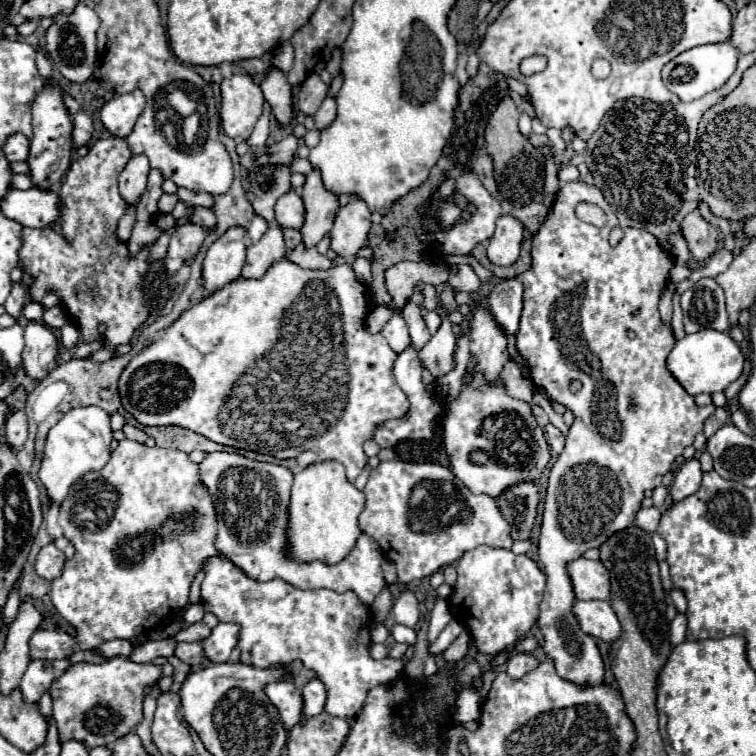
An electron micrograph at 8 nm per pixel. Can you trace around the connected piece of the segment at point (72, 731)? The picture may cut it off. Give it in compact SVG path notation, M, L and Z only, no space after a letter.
M115 656L111 660L105 660L101 664L93 662L79 662L65 670L61 678L57 678L51 684L53 694L53 718L61 736L61 742L67 740L83 740L89 748L95 746L109 746L117 742L117 738L123 738L125 734L133 734L139 722L143 720L143 700L145 700L145 688L153 688L163 674L161 666L155 664L143 664L133 662L125 656Z

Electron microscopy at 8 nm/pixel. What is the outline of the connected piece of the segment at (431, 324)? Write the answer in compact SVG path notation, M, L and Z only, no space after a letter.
M421 308L421 316L423 316L423 320L425 320L425 324L427 324L429 332L431 332L431 334L435 334L435 332L439 330L439 326L441 326L441 318L437 316L437 312L427 310L427 308Z

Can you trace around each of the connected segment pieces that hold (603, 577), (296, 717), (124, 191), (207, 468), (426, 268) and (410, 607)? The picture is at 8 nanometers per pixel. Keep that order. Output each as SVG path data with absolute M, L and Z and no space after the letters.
M579 558L569 564L569 576L573 582L577 600L607 600L611 594L609 570L601 566L601 560Z
M291 680L289 682L267 684L265 686L265 694L277 706L277 710L279 710L279 714L281 714L287 730L291 730L297 722L305 720L301 690L295 688L295 684Z
M133 156L127 162L125 170L121 172L119 192L121 192L121 198L125 198L125 202L129 206L139 204L139 200L145 192L145 186L147 186L149 170L151 170L151 166L149 166L149 160L145 156Z
M211 452L199 464L201 480L209 488L215 510L217 510L217 550L239 566L247 576L267 582L273 578L281 578L297 588L313 590L313 588L331 588L335 592L355 592L357 598L371 606L373 600L387 586L381 560L381 548L373 538L361 534L357 546L351 554L335 566L325 566L321 562L299 564L285 558L285 528L287 528L287 506L289 506L289 490L293 482L293 474L279 464L265 464L249 460L241 454L233 452Z
M399 262L393 268L385 272L387 290L393 296L393 302L389 306L403 310L407 300L413 294L413 284L425 282L431 286L445 284L449 276L447 266L437 266L431 262Z
M405 590L393 604L391 608L393 612L393 620L396 624L409 626L413 628L417 622L419 622L419 600L415 596L413 590Z

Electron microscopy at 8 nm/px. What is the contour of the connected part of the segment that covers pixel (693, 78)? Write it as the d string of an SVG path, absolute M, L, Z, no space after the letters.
M729 42L695 46L691 50L681 52L669 64L663 66L663 84L673 94L677 94L681 102L693 102L693 100L721 88L735 72L737 58L739 58L739 54L737 54L737 50L733 50L733 46L729 46Z

